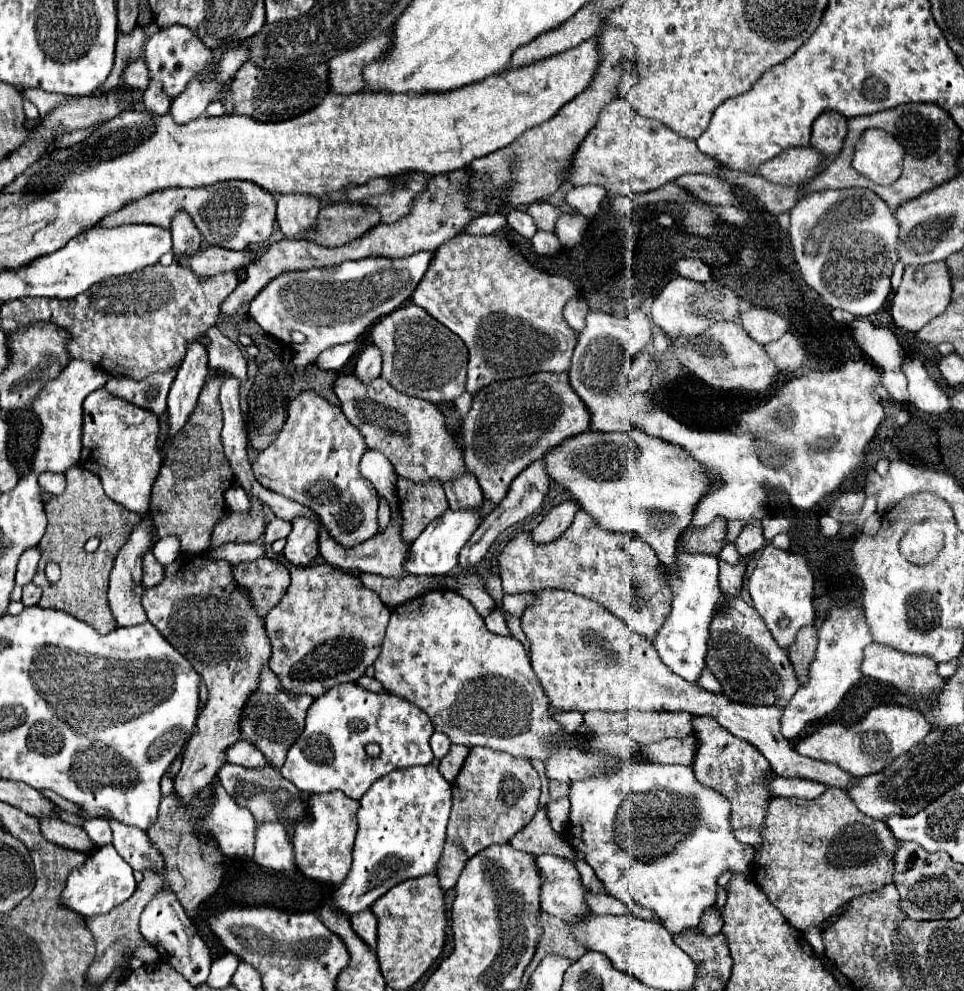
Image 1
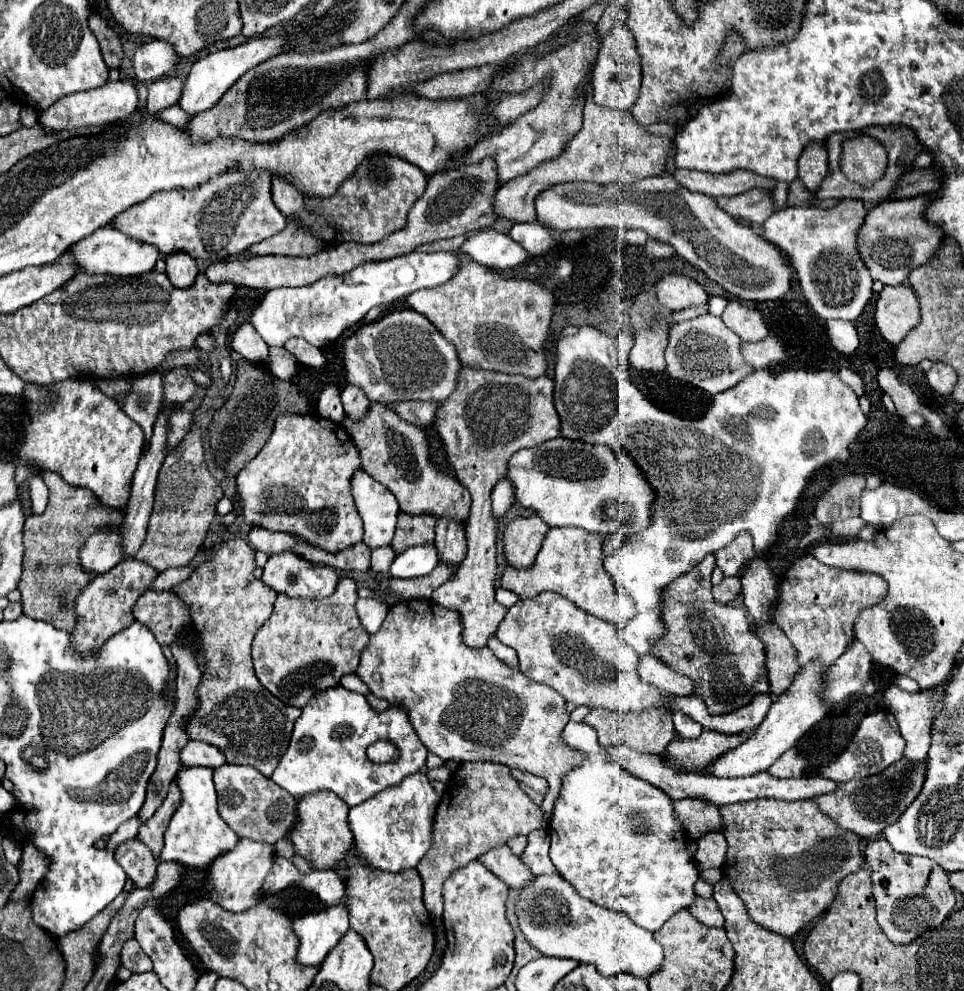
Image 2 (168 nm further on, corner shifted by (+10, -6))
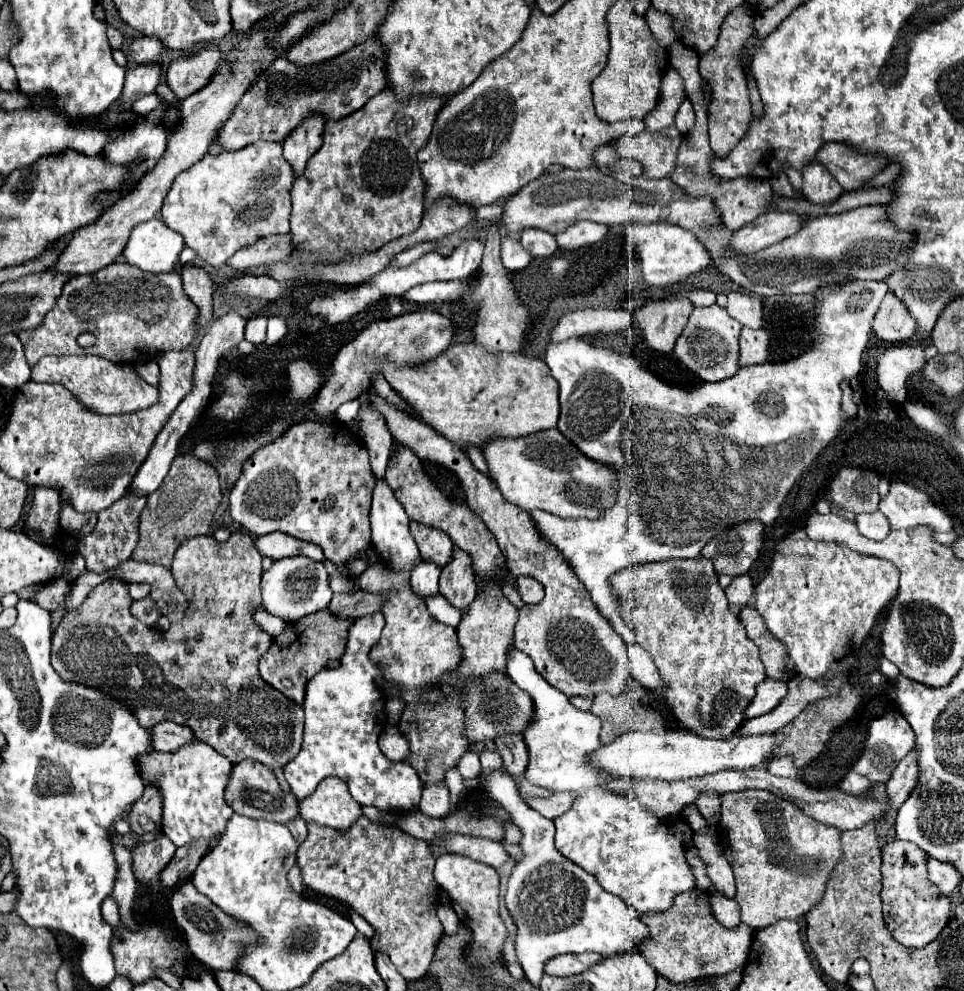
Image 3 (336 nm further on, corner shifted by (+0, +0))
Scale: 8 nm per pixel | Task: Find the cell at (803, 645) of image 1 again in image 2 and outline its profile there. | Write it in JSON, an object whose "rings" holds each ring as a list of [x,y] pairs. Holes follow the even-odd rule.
{"rings":[[[774,624],[754,626],[754,634],[764,642],[770,694],[780,696],[790,688],[798,672],[794,646],[790,644],[790,640],[786,640],[786,634],[780,628],[774,628]]]}

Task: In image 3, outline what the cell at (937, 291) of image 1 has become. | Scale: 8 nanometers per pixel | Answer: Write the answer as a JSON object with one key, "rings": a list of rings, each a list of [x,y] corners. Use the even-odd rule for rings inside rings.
{"rings":[[[888,292],[874,316],[872,330],[878,338],[886,342],[910,340],[916,334],[916,320],[912,318],[912,314],[908,314],[908,308],[900,302],[900,298]]]}

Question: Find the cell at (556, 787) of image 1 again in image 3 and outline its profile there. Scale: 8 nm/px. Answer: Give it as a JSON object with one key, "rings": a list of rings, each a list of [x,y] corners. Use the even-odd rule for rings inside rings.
{"rings":[[[510,736],[510,738],[498,738],[496,740],[498,752],[504,760],[506,770],[520,782],[524,778],[524,770],[528,766],[528,746],[520,736]]]}

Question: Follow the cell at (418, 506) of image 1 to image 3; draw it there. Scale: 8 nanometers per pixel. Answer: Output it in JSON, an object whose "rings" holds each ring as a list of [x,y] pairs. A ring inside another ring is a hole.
{"rings":[[[410,522],[410,530],[422,558],[428,558],[438,566],[446,566],[450,562],[452,540],[446,534],[440,534],[440,530],[432,530],[432,526],[424,526],[420,522]]]}

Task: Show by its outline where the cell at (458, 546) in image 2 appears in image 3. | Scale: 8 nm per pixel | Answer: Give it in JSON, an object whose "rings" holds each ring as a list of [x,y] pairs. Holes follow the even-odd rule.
{"rings":[[[456,546],[452,550],[452,562],[442,568],[440,594],[458,610],[464,610],[476,596],[476,578],[472,578],[468,554],[464,554],[464,550],[456,550]]]}

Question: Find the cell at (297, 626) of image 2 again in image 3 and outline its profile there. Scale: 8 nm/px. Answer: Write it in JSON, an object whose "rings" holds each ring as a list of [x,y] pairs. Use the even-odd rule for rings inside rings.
{"rings":[[[326,608],[318,610],[316,614],[298,618],[296,622],[288,622],[288,630],[284,630],[280,638],[272,638],[272,646],[260,658],[260,676],[284,696],[292,698],[296,704],[304,704],[306,682],[322,668],[328,668],[330,660],[340,660],[344,656],[352,622],[352,618],[344,620],[336,618],[336,614],[328,614]]]}

